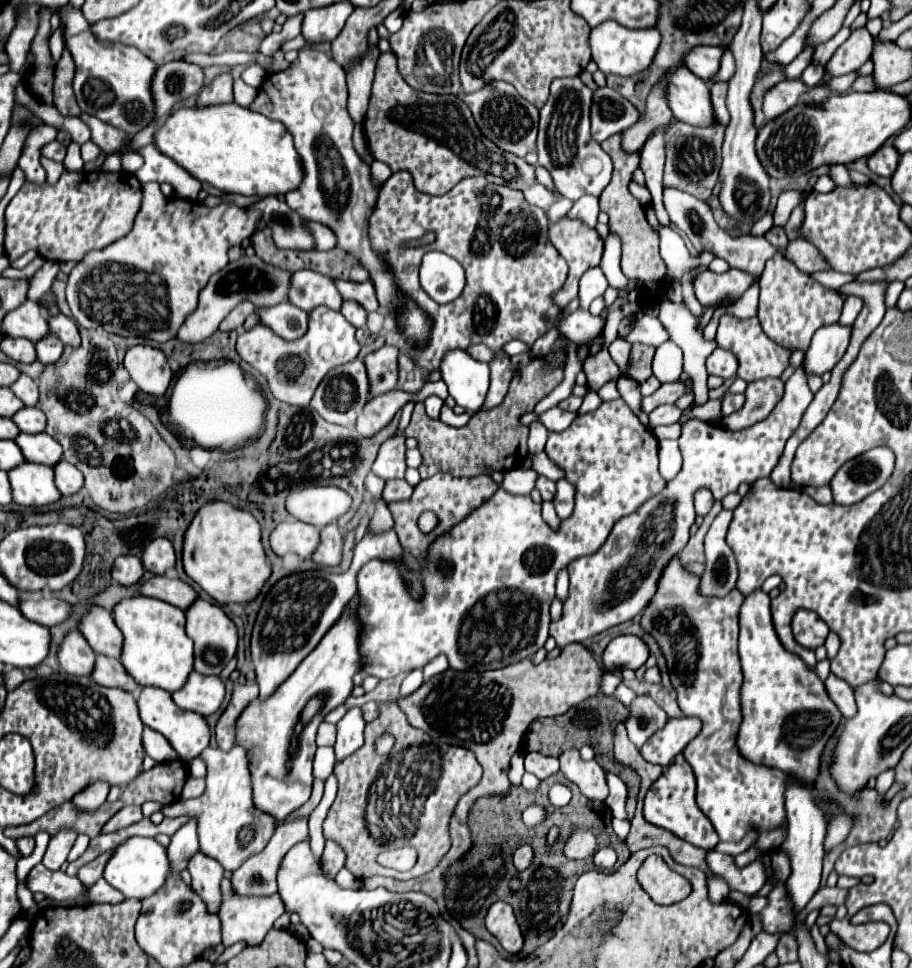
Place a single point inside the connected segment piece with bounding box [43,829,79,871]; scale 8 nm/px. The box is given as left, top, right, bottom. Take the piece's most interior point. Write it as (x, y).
(60, 845)

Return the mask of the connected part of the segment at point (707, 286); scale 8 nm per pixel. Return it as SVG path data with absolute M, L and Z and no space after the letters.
M729 269L723 275L717 275L713 271L703 271L695 279L695 295L703 305L703 309L707 309L727 295L733 299L739 299L753 283L755 283L755 277L739 269Z

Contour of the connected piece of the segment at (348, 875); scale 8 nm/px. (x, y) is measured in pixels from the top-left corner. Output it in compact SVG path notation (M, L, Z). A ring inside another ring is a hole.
M345 867L337 873L335 881L337 881L339 887L349 887L349 889L359 889L361 887L361 881L349 869L345 869Z

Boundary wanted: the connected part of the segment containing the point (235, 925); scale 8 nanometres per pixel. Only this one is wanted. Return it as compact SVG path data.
M229 879L221 881L221 891L223 891L223 905L221 905L219 917L221 917L221 943L223 943L223 947L235 945L239 941L243 941L245 947L261 945L261 939L265 939L265 933L269 933L273 923L285 913L283 901L279 899L277 893L271 897L237 897L231 891Z

